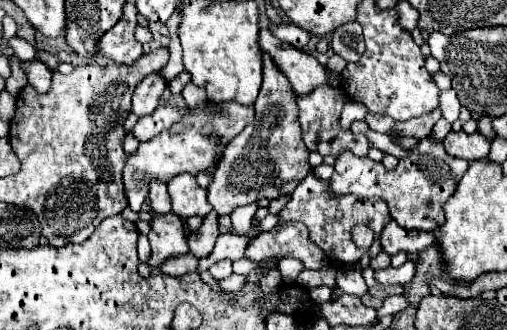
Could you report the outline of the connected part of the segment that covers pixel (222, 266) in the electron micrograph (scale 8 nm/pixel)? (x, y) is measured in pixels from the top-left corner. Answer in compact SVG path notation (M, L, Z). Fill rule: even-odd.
M220 260L220 262L216 262L214 266L210 266L210 274L212 274L216 280L228 278L228 276L232 274L232 262L230 262L230 260Z

